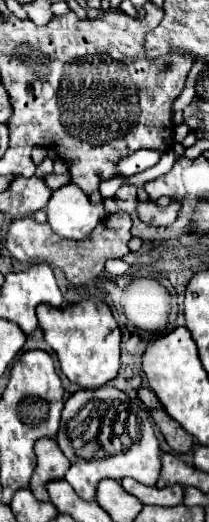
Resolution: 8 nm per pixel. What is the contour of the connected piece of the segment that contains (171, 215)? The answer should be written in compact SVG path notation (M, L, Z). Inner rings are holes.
M148 203L148 211L138 211L138 217L150 225L170 225L172 221L176 221L178 211L180 211L178 203L170 203L168 207L158 207L154 203Z

